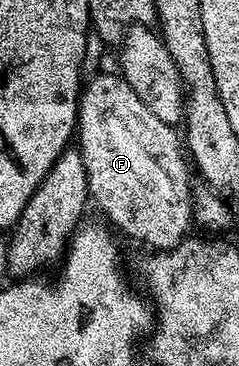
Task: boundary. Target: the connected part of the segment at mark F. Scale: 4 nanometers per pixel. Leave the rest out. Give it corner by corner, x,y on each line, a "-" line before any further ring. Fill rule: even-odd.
112,72
94,77
89,84
87,81
78,101
78,147
88,175
88,195
91,203
104,211
103,219
109,225
120,227
126,235
149,244
149,249
173,248
189,235
188,227
194,224
194,187
181,133
179,136
173,125
162,122
162,118
158,118
158,114
134,94
124,77

